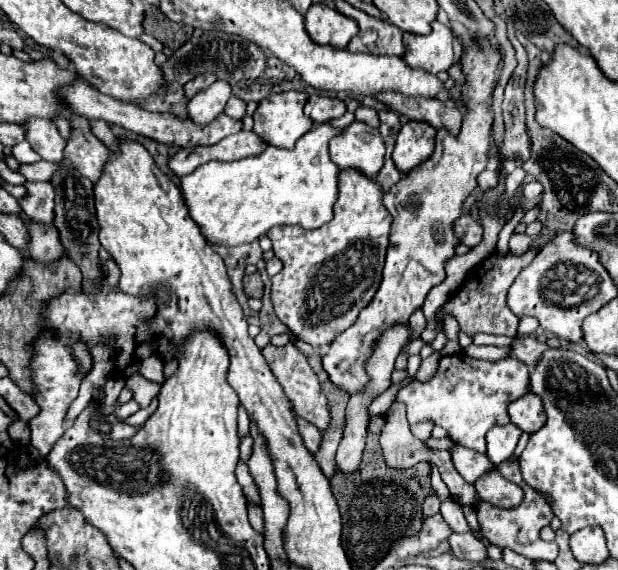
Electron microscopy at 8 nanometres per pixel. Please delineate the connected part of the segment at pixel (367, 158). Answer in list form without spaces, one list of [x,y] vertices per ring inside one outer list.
[[[352,122],[330,142],[330,156],[338,168],[354,168],[372,178],[384,166],[384,142],[376,128]]]

